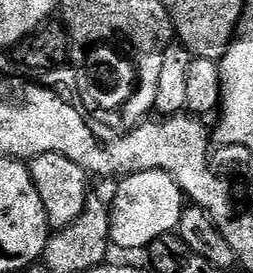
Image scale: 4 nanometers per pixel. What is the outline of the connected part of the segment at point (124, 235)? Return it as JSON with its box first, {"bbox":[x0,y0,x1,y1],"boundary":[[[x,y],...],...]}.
{"bbox":[109,170,184,251],"boundary":[[[163,170],[136,172],[125,175],[117,186],[114,202],[109,203],[110,241],[117,249],[145,251],[152,240],[177,231],[184,209],[184,190],[174,174]]]}

